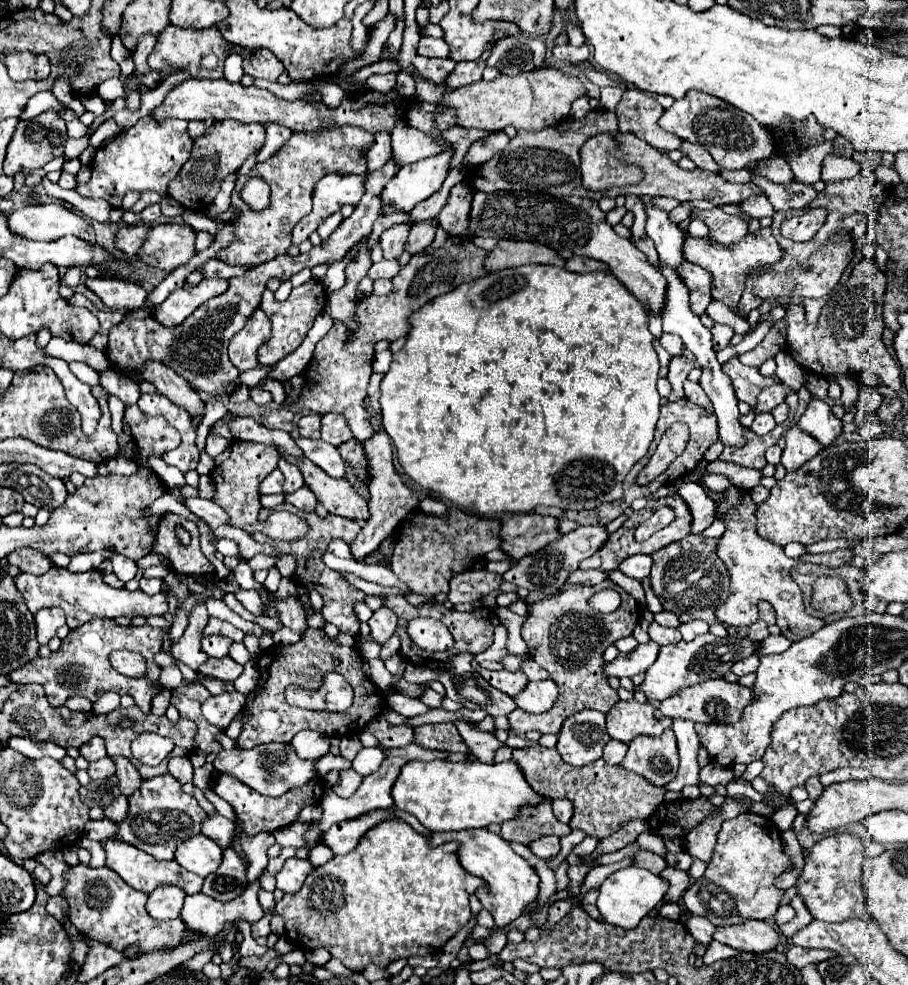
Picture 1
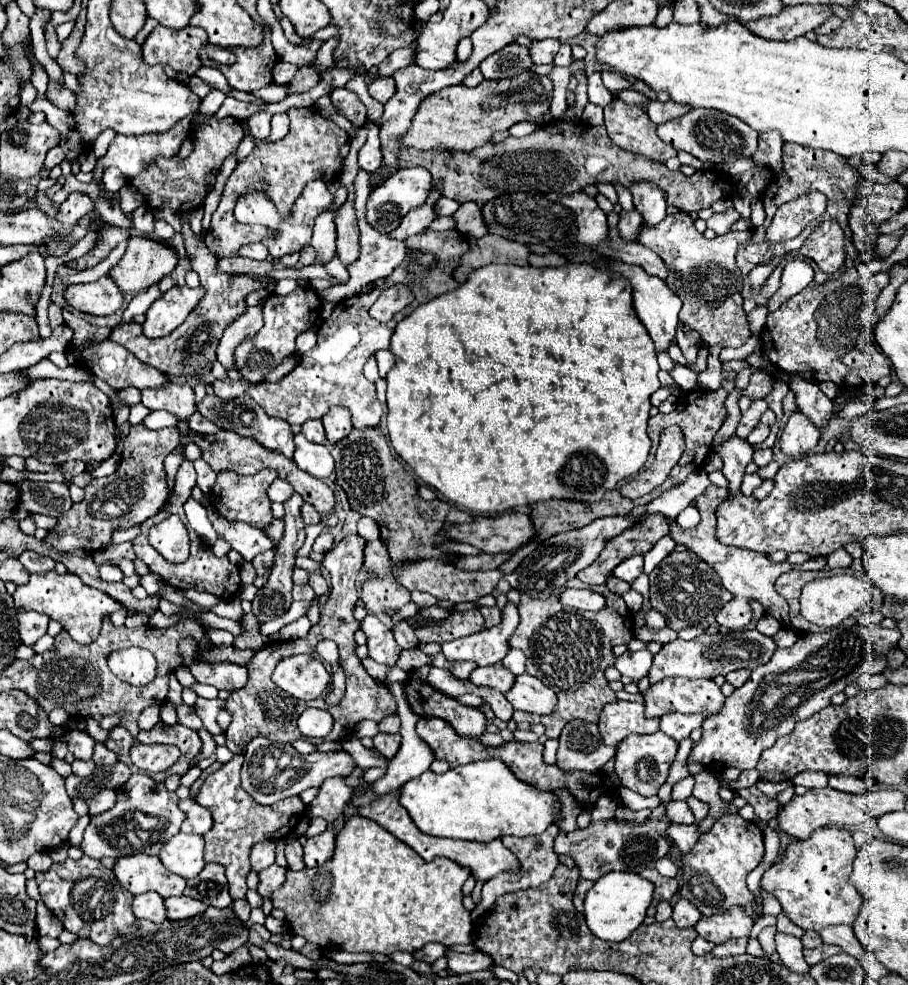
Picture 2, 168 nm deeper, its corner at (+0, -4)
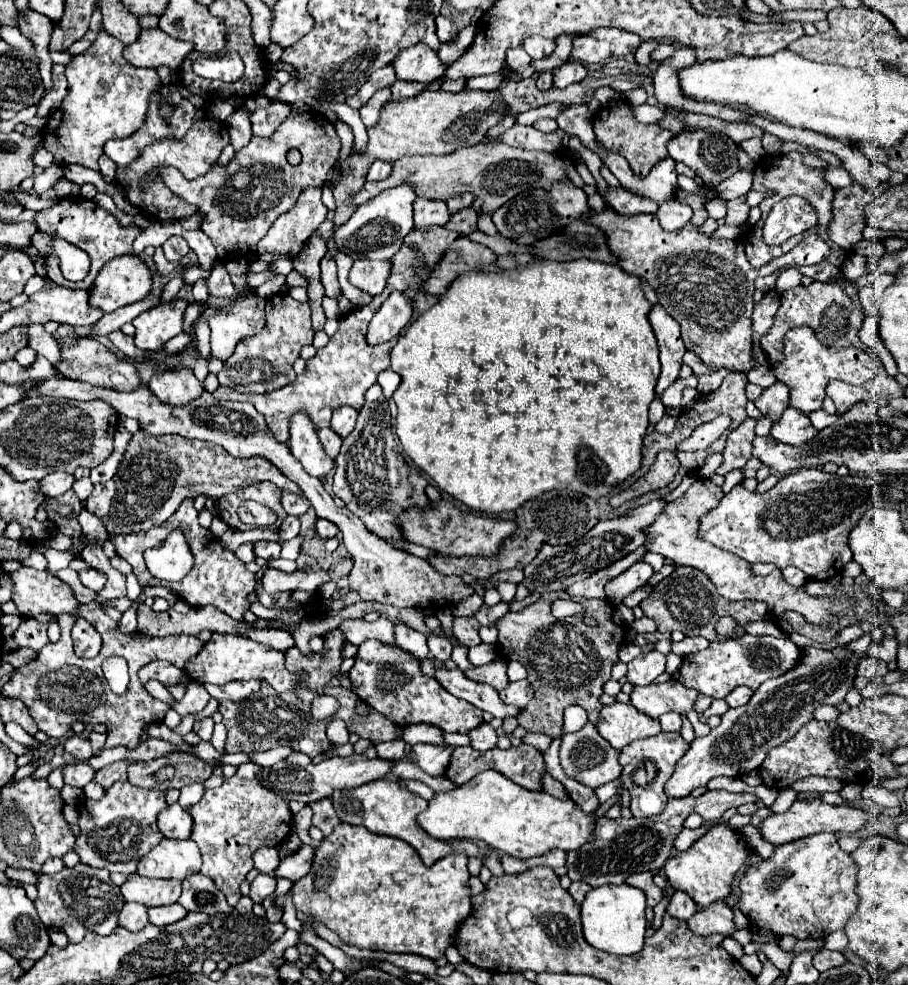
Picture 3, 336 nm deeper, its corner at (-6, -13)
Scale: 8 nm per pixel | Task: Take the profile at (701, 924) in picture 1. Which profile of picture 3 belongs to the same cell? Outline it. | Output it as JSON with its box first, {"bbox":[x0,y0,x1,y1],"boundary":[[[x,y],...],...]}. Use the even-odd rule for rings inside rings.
{"bbox":[667,892,697,920],"boundary":[[[673,892],[671,898],[669,898],[669,908],[667,912],[673,916],[673,918],[679,918],[679,920],[689,920],[695,912],[697,912],[697,906],[695,902],[683,894],[683,892]]]}

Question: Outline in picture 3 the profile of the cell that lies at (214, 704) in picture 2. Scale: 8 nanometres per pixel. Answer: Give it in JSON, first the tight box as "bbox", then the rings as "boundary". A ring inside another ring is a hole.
{"bbox":[193,716,215,740],"boundary":[[[207,716],[207,718],[197,720],[197,722],[195,722],[195,726],[193,726],[193,730],[201,736],[201,740],[211,740],[211,736],[213,736],[213,726],[215,726],[213,718],[211,718],[211,716]]]}

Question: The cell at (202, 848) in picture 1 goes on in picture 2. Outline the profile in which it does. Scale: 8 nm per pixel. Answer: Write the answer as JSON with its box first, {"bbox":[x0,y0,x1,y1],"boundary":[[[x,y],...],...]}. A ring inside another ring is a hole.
{"bbox":[159,833,205,879],"boundary":[[[177,833],[165,843],[165,849],[161,849],[159,859],[169,871],[191,879],[205,867],[203,837]]]}

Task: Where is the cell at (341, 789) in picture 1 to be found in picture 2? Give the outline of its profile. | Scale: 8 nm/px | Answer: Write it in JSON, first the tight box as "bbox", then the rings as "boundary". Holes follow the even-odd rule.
{"bbox":[307,777,353,823],"boundary":[[[333,777],[329,781],[323,781],[319,787],[317,797],[309,805],[307,817],[321,817],[327,823],[333,823],[341,813],[345,803],[351,799],[353,787],[347,785],[343,777]]]}

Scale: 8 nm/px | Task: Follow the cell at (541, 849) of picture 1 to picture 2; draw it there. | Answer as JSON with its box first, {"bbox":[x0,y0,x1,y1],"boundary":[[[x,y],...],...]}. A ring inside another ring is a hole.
{"bbox":[555,817,671,881],"boundary":[[[647,817],[643,823],[619,821],[619,819],[609,819],[607,823],[601,823],[601,821],[589,823],[587,829],[575,829],[571,833],[559,831],[559,835],[555,837],[555,853],[573,857],[581,877],[591,881],[597,881],[609,871],[641,873],[647,867],[655,867],[655,859],[659,861],[669,855],[671,847],[665,833],[669,825],[671,821],[667,817],[661,817],[661,819]],[[623,833],[625,833],[625,845],[623,845]]]}

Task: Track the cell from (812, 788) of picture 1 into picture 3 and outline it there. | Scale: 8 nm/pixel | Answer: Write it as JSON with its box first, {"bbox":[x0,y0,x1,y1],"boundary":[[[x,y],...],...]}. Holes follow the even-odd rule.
{"bbox":[791,776,843,792],"boundary":[[[811,776],[811,778],[795,782],[791,788],[795,792],[839,792],[843,788],[843,782],[839,782],[837,778]]]}

